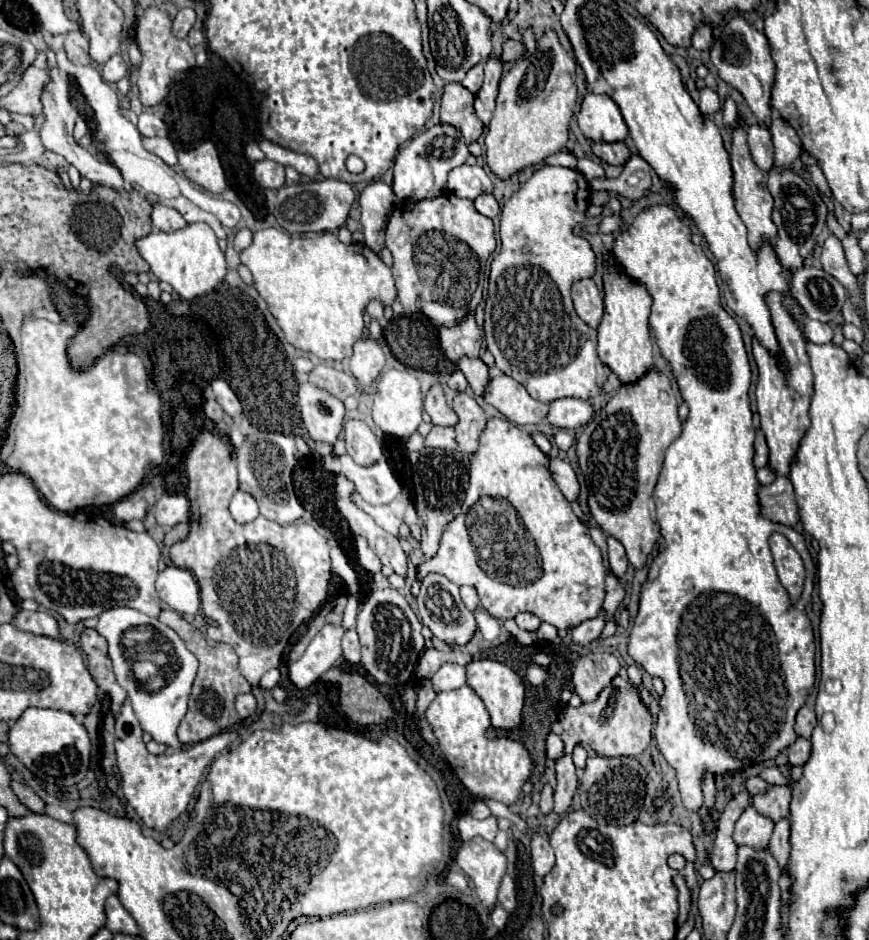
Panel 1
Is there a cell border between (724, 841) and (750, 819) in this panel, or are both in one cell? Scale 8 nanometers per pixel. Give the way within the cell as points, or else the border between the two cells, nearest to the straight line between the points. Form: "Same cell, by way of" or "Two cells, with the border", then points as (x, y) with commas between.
Two cells, with the border (739, 846), (734, 843), (734, 827), (744, 809), (749, 806)

